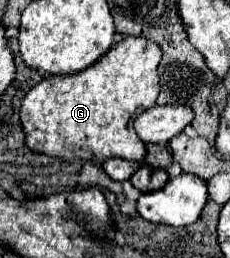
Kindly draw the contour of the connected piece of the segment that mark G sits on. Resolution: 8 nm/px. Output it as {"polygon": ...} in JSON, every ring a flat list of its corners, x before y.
{"polygon":[[126,35,118,43,114,43,96,63,90,67,74,73,74,75,48,75,36,87,32,87,20,109,20,121,26,133,26,145,32,151,54,155,62,161,74,159,88,159,92,163,104,161,108,157,122,157,130,161,144,163,148,155,146,143,136,135,134,127,128,131,128,123,134,121,134,115,140,109,152,107,160,93,158,85,158,63,162,59,162,49,156,41,148,37,134,37]]}

